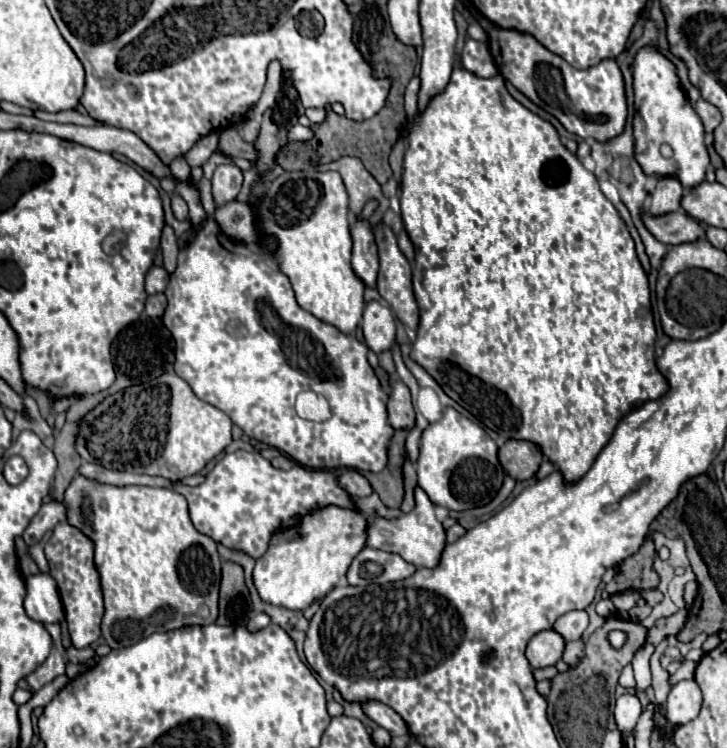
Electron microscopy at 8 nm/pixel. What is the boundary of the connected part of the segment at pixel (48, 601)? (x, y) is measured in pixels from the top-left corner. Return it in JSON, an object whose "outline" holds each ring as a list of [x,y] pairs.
{"outline":[[[36,573],[36,575],[30,575],[26,579],[26,599],[24,599],[24,609],[28,613],[28,617],[40,621],[40,623],[60,623],[64,619],[64,607],[62,607],[62,601],[60,601],[60,595],[58,595],[58,587],[52,579],[50,573]]]}

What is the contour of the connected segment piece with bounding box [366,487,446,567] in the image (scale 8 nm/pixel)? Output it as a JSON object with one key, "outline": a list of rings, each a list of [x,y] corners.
{"outline":[[[416,487],[414,491],[416,497],[416,507],[410,513],[404,513],[396,519],[384,519],[384,517],[374,517],[368,519],[366,527],[366,545],[382,551],[390,551],[400,555],[404,561],[416,565],[416,567],[436,567],[440,561],[440,553],[446,545],[446,533],[442,523],[434,515],[434,505],[428,499],[428,495]]]}

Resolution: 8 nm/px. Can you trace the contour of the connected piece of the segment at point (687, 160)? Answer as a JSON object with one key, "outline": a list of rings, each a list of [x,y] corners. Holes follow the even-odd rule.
{"outline":[[[652,47],[638,51],[634,59],[634,107],[636,119],[634,129],[634,159],[640,163],[646,175],[656,179],[674,177],[682,187],[694,187],[704,181],[706,167],[710,163],[704,145],[704,127],[692,105],[688,105],[686,95],[680,89],[674,65]],[[668,143],[672,147],[672,157],[666,159],[660,153],[660,145]]]}

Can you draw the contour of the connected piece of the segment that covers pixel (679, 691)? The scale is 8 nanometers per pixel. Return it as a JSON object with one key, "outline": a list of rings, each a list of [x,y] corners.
{"outline":[[[694,679],[680,681],[670,689],[668,705],[666,705],[666,719],[674,725],[684,725],[692,721],[702,707],[702,693]]]}

